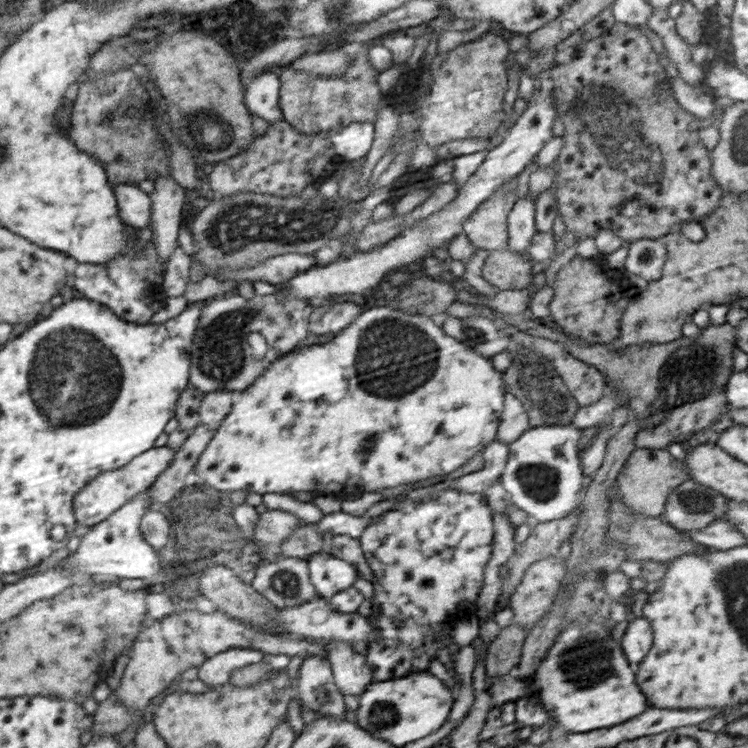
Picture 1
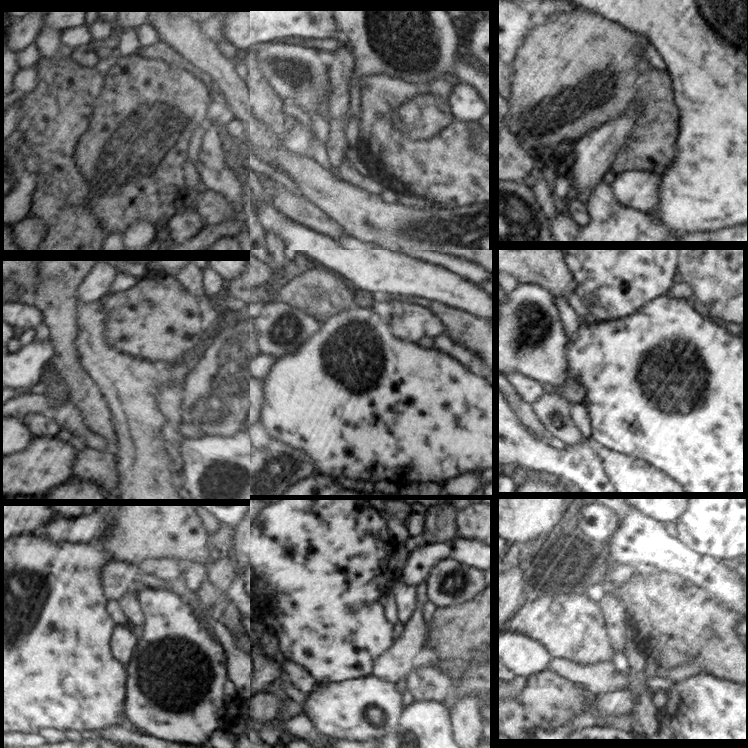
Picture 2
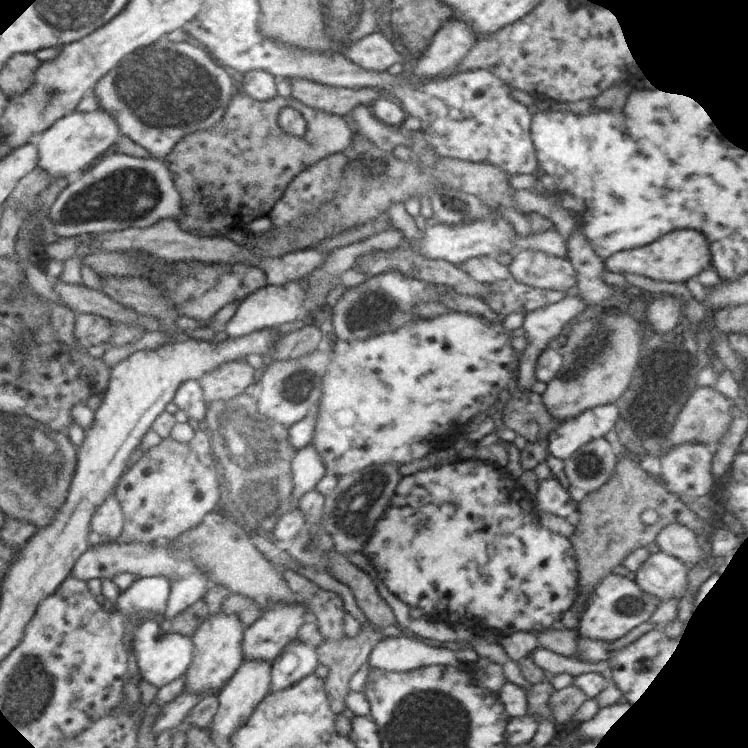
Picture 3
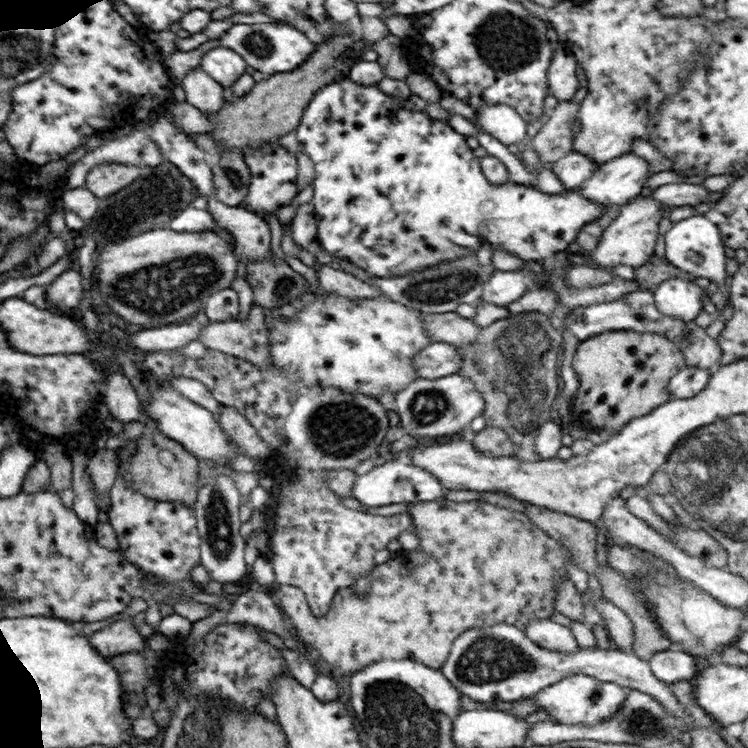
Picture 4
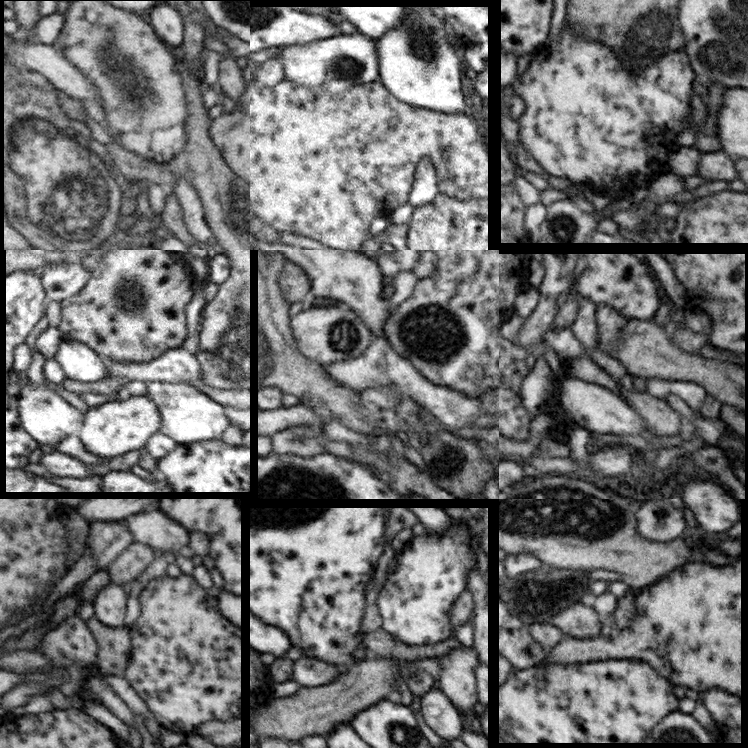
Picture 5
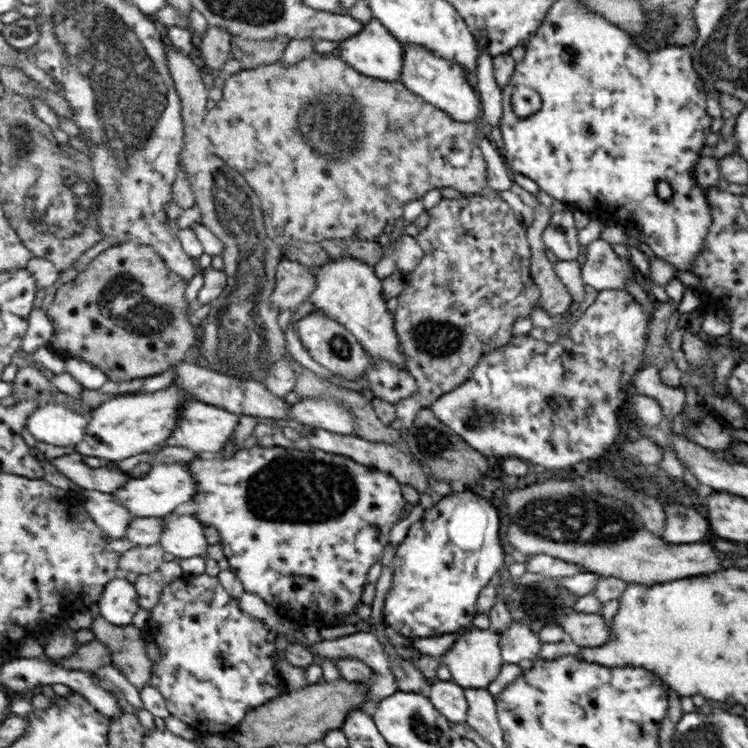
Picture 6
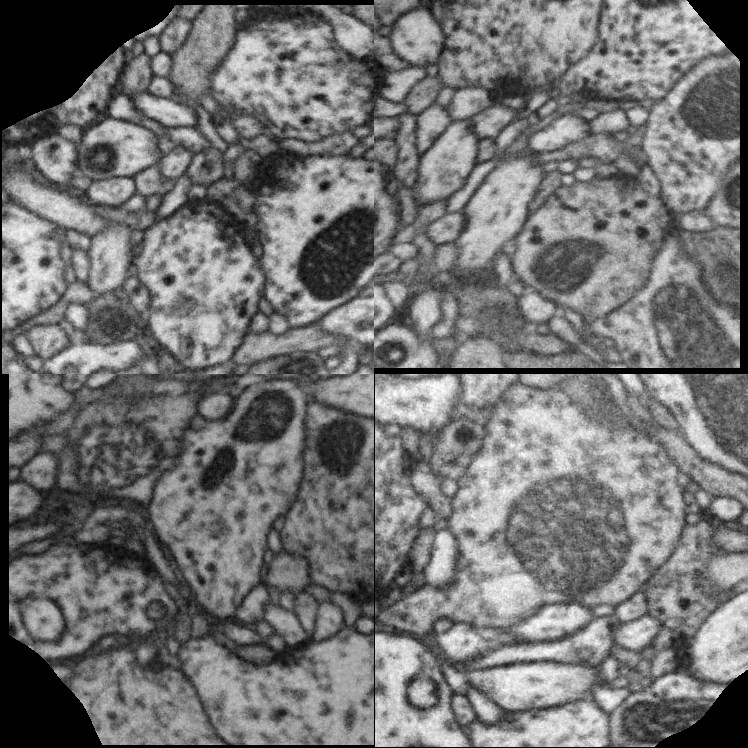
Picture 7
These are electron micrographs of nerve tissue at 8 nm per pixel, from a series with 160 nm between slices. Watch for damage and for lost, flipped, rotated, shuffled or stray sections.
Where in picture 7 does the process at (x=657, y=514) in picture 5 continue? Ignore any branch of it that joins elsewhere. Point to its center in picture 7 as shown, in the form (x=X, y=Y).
(x=39, y=470)

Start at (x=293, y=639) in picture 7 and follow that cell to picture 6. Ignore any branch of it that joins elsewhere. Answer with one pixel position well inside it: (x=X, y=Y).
(x=601, y=269)

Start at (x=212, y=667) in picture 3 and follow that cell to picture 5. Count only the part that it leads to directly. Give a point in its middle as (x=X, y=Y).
(x=125, y=425)

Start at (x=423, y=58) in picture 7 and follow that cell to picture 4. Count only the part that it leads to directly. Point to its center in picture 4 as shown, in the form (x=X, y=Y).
(x=560, y=81)

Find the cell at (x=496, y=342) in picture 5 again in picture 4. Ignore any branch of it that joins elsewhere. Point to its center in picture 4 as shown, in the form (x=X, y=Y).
(x=319, y=546)

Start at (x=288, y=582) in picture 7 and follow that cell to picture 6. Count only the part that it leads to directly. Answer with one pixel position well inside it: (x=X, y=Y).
(x=554, y=299)

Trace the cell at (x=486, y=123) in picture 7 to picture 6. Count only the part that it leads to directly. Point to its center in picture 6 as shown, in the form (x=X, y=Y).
(x=73, y=467)

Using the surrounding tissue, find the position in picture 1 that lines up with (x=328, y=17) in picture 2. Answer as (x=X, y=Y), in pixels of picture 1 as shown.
(x=403, y=6)

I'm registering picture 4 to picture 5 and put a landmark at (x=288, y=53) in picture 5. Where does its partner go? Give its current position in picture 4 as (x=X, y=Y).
(x=526, y=673)

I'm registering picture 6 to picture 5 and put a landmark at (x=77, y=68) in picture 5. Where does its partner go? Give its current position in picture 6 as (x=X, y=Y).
(x=74, y=67)

